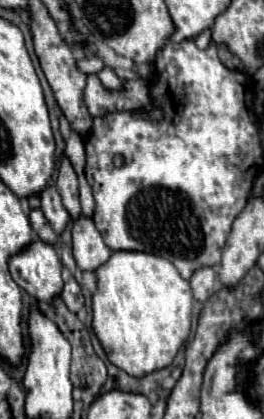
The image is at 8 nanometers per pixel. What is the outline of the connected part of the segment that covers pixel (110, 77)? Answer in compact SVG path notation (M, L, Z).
M103 67L99 73L97 73L97 77L99 77L99 81L103 83L103 87L105 89L111 89L111 91L123 91L125 87L125 81L123 79L119 79L117 75L115 75L115 71L111 69L111 67Z

